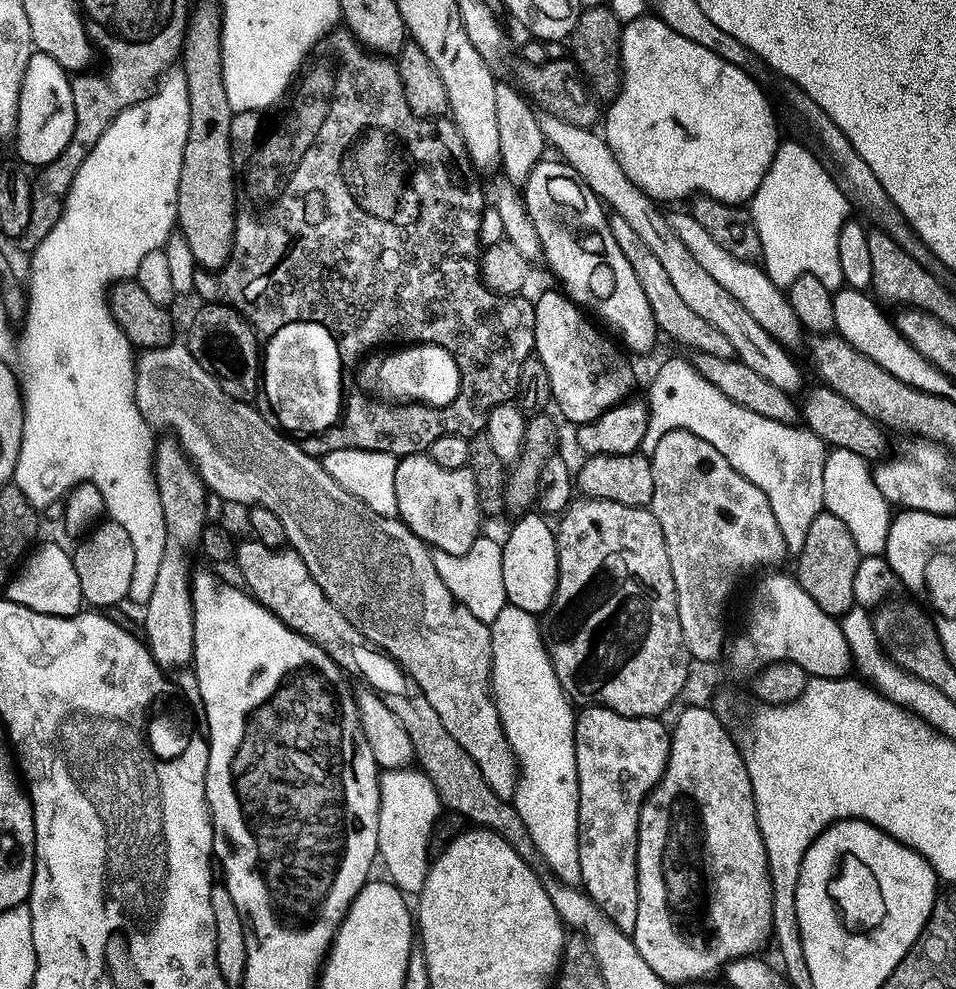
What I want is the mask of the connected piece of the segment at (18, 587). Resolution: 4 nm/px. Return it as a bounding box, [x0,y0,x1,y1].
[4,542,84,616]

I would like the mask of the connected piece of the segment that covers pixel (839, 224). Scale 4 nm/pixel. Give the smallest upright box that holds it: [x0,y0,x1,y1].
[750,140,850,290]

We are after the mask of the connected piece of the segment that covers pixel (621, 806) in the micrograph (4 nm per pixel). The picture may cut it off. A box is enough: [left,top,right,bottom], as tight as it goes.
[576,706,670,933]

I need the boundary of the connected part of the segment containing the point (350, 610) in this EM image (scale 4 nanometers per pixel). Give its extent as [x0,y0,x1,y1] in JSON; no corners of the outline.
[256,444,518,801]

